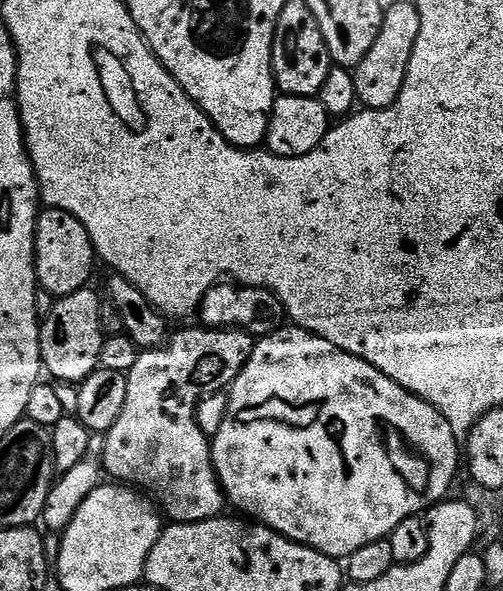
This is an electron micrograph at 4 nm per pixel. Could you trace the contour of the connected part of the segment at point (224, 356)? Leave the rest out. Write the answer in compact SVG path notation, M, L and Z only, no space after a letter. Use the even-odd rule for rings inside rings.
M196 327L174 332L171 340L160 349L146 349L138 352L135 367L127 374L127 399L123 412L115 419L115 427L104 434L105 461L103 469L110 478L120 479L130 487L136 487L148 495L159 506L160 512L170 522L206 521L222 516L227 498L221 489L221 481L213 466L213 447L210 438L205 437L197 422L197 404L212 393L228 390L233 381L243 371L255 344L252 333L244 329L211 329Z

